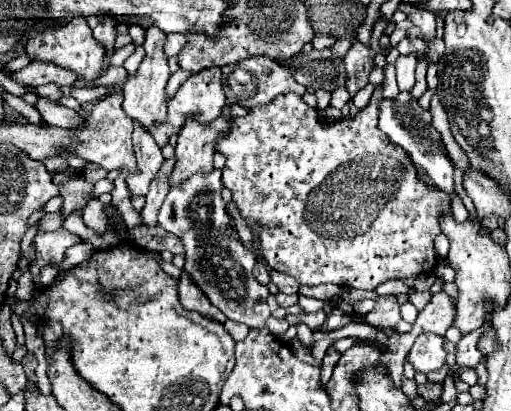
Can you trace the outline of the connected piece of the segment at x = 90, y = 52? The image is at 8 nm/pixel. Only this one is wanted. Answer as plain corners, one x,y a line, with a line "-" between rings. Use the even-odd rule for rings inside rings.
74,17
72,21
66,21
64,25
60,25
56,29
46,29
46,31
36,33
32,39
28,39
26,53
32,57
32,63
34,61
52,63
56,67
62,67
62,69
78,75
78,81
74,85
62,87
64,95
70,95
74,89
90,89
92,81
102,75
104,61
106,61
104,49
100,49
100,45
96,45
96,39
92,37
92,31
84,17

